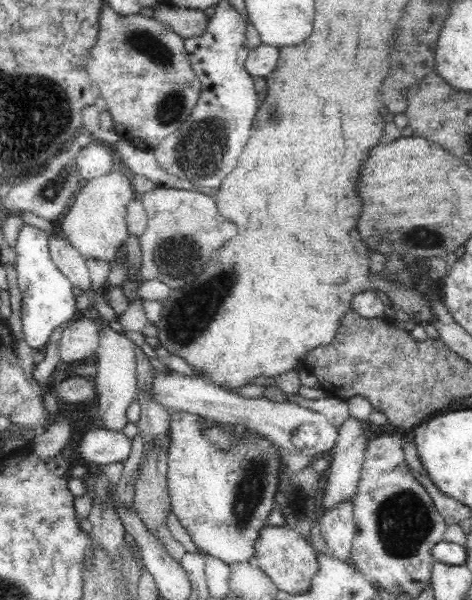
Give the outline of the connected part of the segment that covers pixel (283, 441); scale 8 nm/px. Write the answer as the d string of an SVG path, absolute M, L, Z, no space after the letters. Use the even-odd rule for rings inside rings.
M155 371L149 392L161 407L170 413L189 413L203 417L206 421L217 422L219 425L231 425L245 428L261 435L264 439L279 446L286 454L319 456L322 452L334 448L338 441L338 429L322 414L291 403L278 403L277 400L247 399L235 392L219 387L201 376L182 376L177 372ZM303 423L311 423L319 431L319 441L311 449L299 449L291 442L293 431Z

